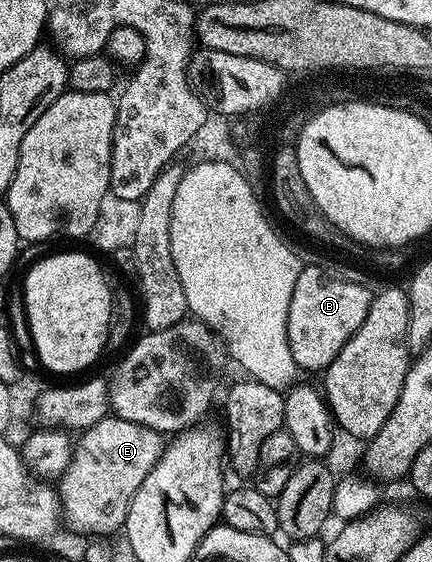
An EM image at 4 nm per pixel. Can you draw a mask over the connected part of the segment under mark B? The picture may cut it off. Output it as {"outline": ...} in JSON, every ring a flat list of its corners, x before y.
{"outline":[[319,266,302,267,287,314,287,338,298,369,320,373,343,350,345,343,363,326,374,293,347,281,325,281]]}

